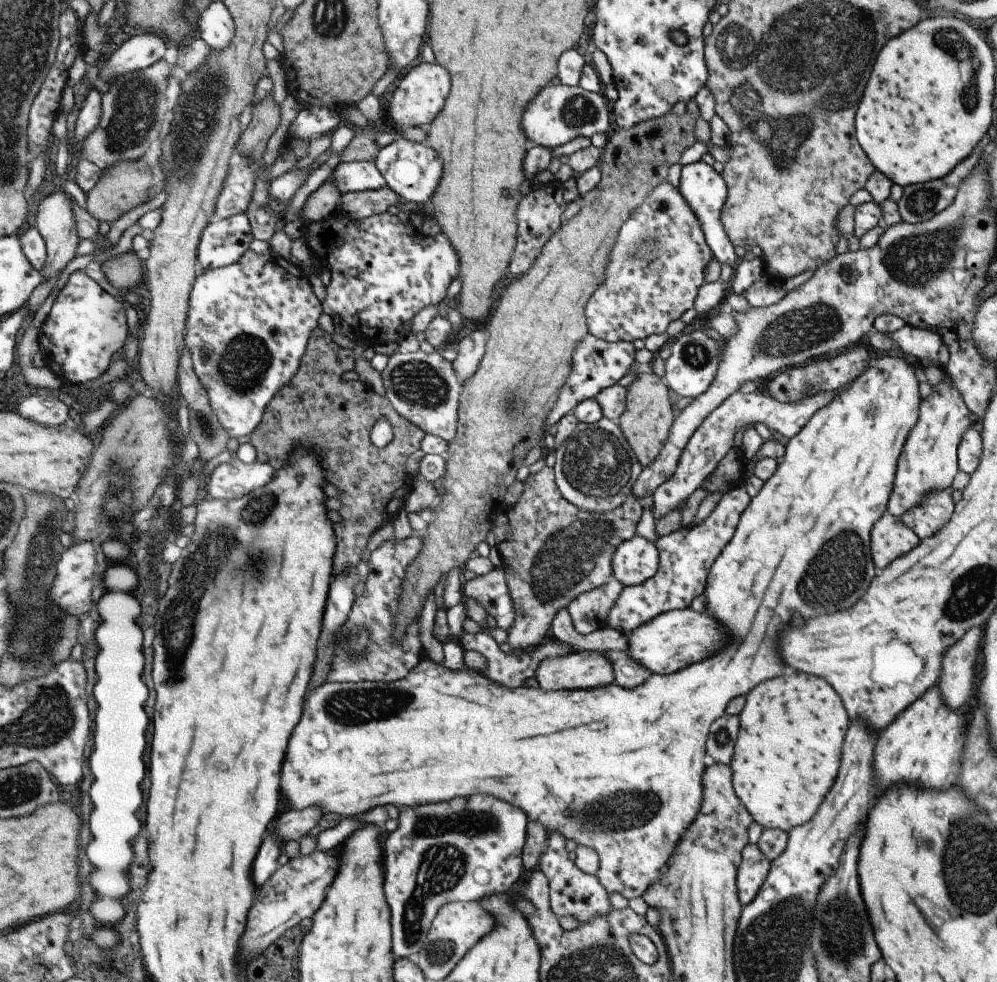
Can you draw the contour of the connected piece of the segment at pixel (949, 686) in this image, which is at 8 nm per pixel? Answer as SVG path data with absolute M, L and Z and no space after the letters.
M969 628L941 658L941 674L936 682L941 702L956 710L973 692L973 662L977 656L981 628Z

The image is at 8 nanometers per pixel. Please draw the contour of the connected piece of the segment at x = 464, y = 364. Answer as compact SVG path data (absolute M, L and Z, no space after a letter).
M473 330L467 336L457 340L457 356L452 362L452 367L464 383L469 380L477 370L479 361L484 353L486 338L488 337L486 330Z

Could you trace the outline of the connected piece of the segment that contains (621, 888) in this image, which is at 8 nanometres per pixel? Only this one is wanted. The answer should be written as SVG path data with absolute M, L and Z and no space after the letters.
M873 353L867 368L863 374L859 374L853 382L848 384L849 388L835 396L829 404L819 408L803 428L792 436L784 446L783 460L776 464L776 469L767 480L764 481L761 489L755 496L750 498L747 506L741 512L738 524L733 531L731 540L723 547L719 556L715 558L709 567L705 588L702 594L705 596L705 608L703 612L717 618L723 626L727 626L733 634L733 642L727 650L715 654L713 658L707 658L699 664L687 666L675 674L667 676L649 676L643 686L637 686L633 690L623 690L619 684L614 682L607 686L597 686L589 690L575 690L575 692L545 692L541 688L503 688L495 682L489 682L483 678L479 671L461 666L463 670L447 670L440 663L430 659L419 661L409 674L395 682L356 682L356 683L331 683L321 684L321 688L315 688L309 698L305 700L305 708L301 714L301 720L295 726L295 734L291 734L283 768L281 768L281 792L287 798L286 805L289 810L303 810L307 806L317 806L321 814L339 814L339 816L352 817L372 810L375 806L383 804L397 804L397 806L417 806L421 802L439 802L439 800L451 800L455 796L469 796L475 792L491 794L499 800L511 802L515 806L521 806L527 822L539 822L547 834L557 830L566 840L572 840L576 846L593 848L598 856L598 867L595 876L599 884L608 894L617 893L627 900L637 898L655 882L661 878L661 870L667 864L669 856L675 850L675 844L679 842L681 834L687 830L687 826L693 822L693 818L699 812L701 806L701 774L705 770L706 760L703 760L703 744L707 736L709 724L721 716L721 710L725 704L735 698L747 694L755 684L779 676L788 669L781 658L775 654L775 632L777 626L789 620L789 614L797 612L801 618L817 616L833 610L841 610L851 606L863 590L867 590L869 583L873 580L877 571L872 562L870 554L870 530L874 522L877 522L886 511L886 504L889 493L893 488L896 462L899 450L907 438L912 426L917 422L917 410L919 408L919 390L917 390L917 378L915 378L914 367L907 360L899 356L889 354Z

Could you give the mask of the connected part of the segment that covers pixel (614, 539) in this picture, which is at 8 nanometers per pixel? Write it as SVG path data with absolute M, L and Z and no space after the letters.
M551 463L546 464L535 474L528 474L522 482L523 492L515 504L502 504L496 511L491 534L495 536L495 548L501 556L502 569L506 585L512 600L514 619L506 630L505 642L514 652L523 651L531 646L538 646L549 630L551 620L559 608L566 607L578 594L605 584L611 577L611 556L615 549L635 535L635 524L641 516L642 504L631 493L625 502L609 512L585 512L569 504L559 494L554 481Z

